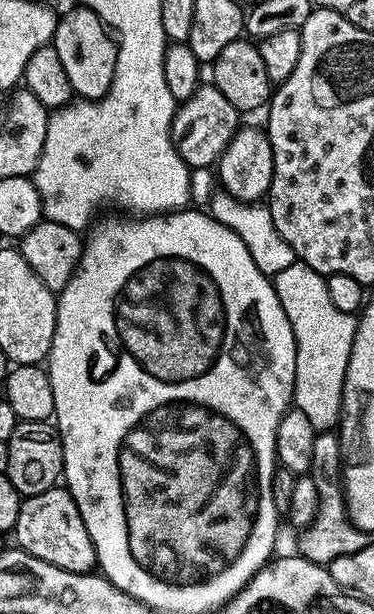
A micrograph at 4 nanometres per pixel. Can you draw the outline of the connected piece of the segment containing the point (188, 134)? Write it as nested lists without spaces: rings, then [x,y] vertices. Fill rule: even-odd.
[[[206,82],[198,87],[192,98],[177,105],[170,136],[173,137],[178,153],[189,168],[213,169],[224,154],[228,142],[232,142],[232,138],[238,133],[238,120],[240,113],[236,106],[232,106],[232,102],[228,102],[228,98],[224,98],[224,94],[220,94],[220,90],[214,87],[213,83]]]

